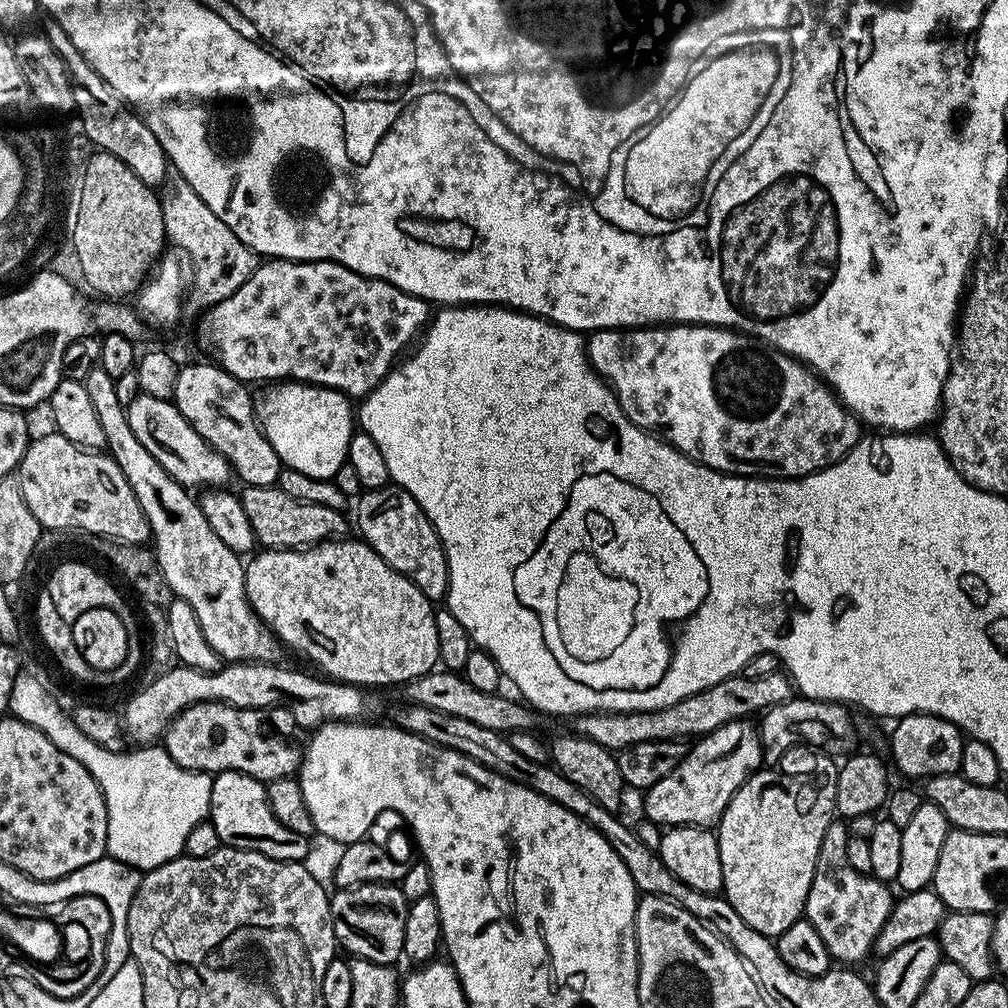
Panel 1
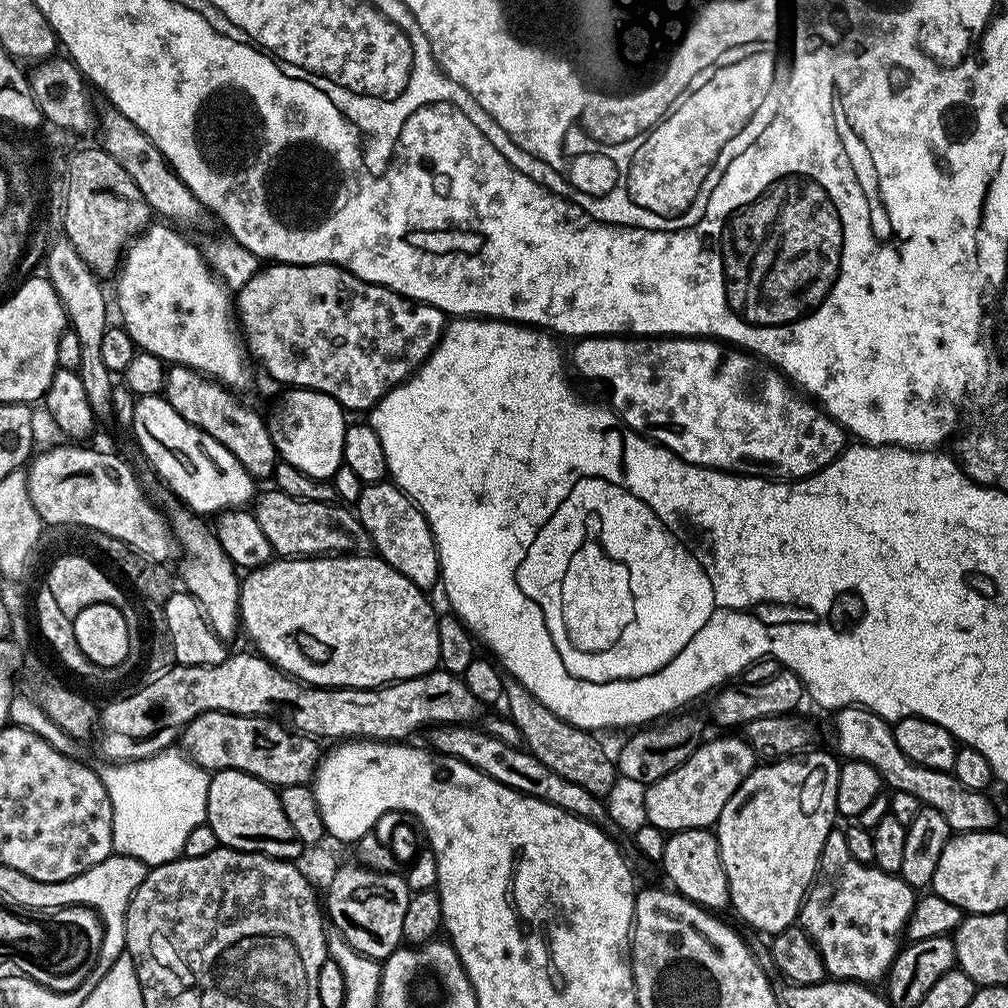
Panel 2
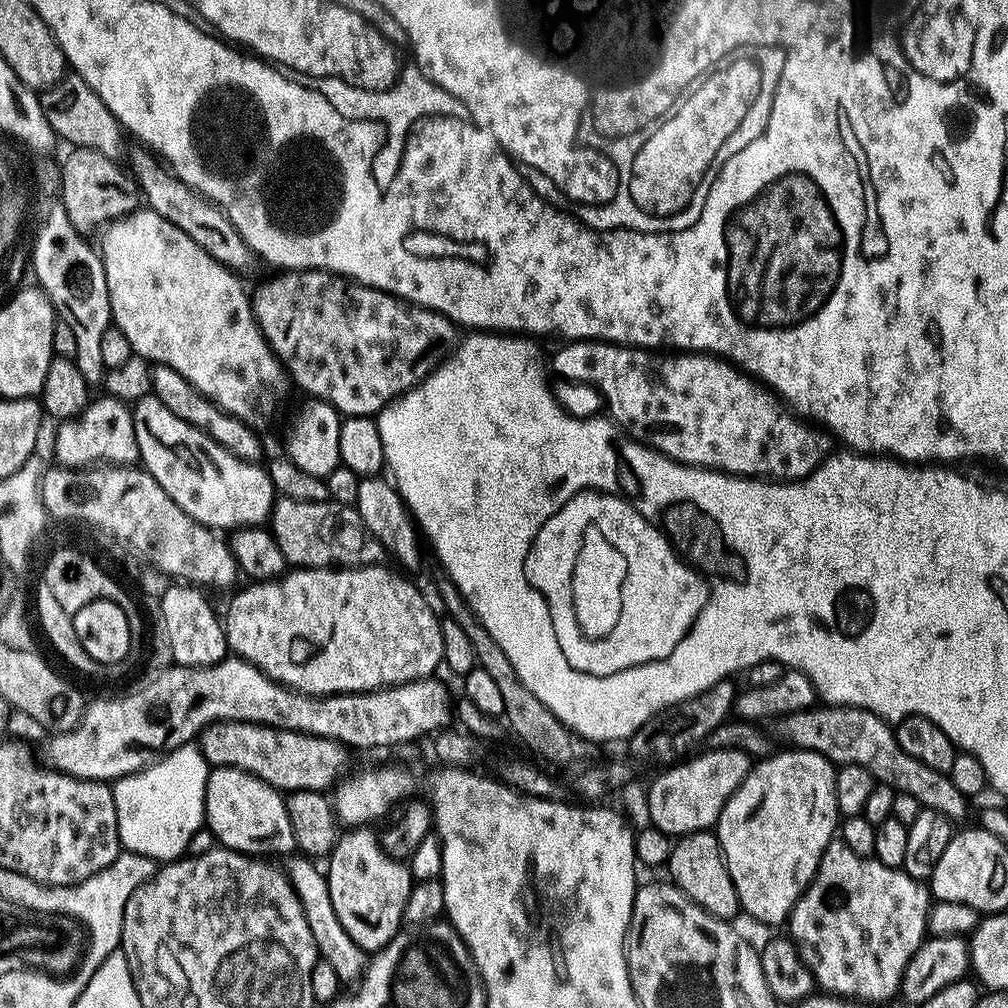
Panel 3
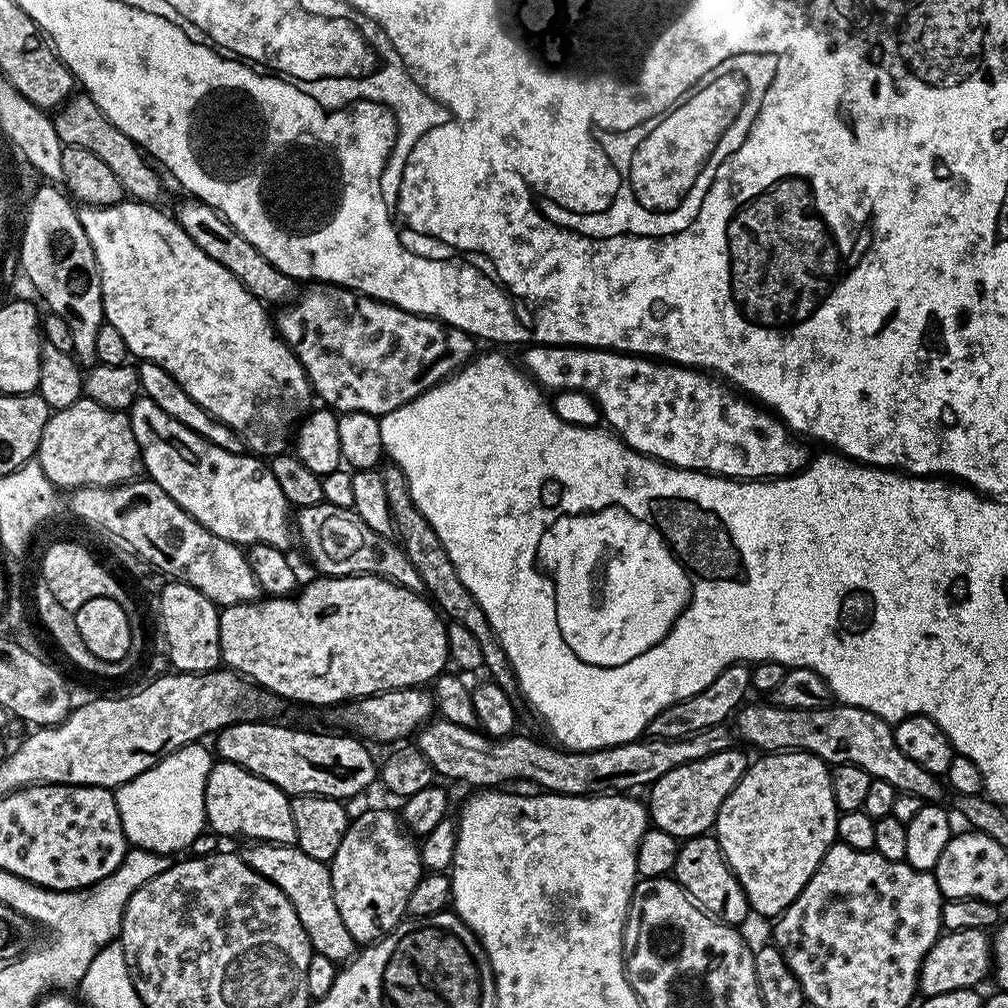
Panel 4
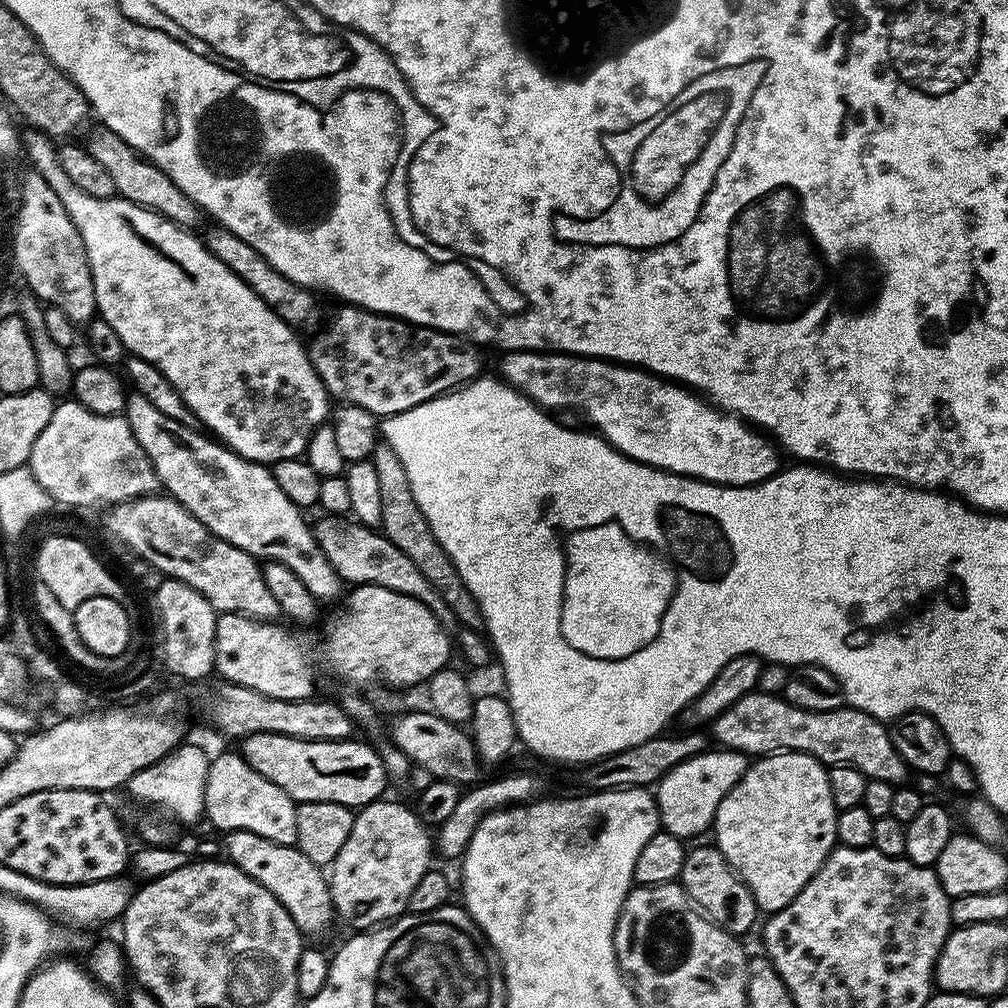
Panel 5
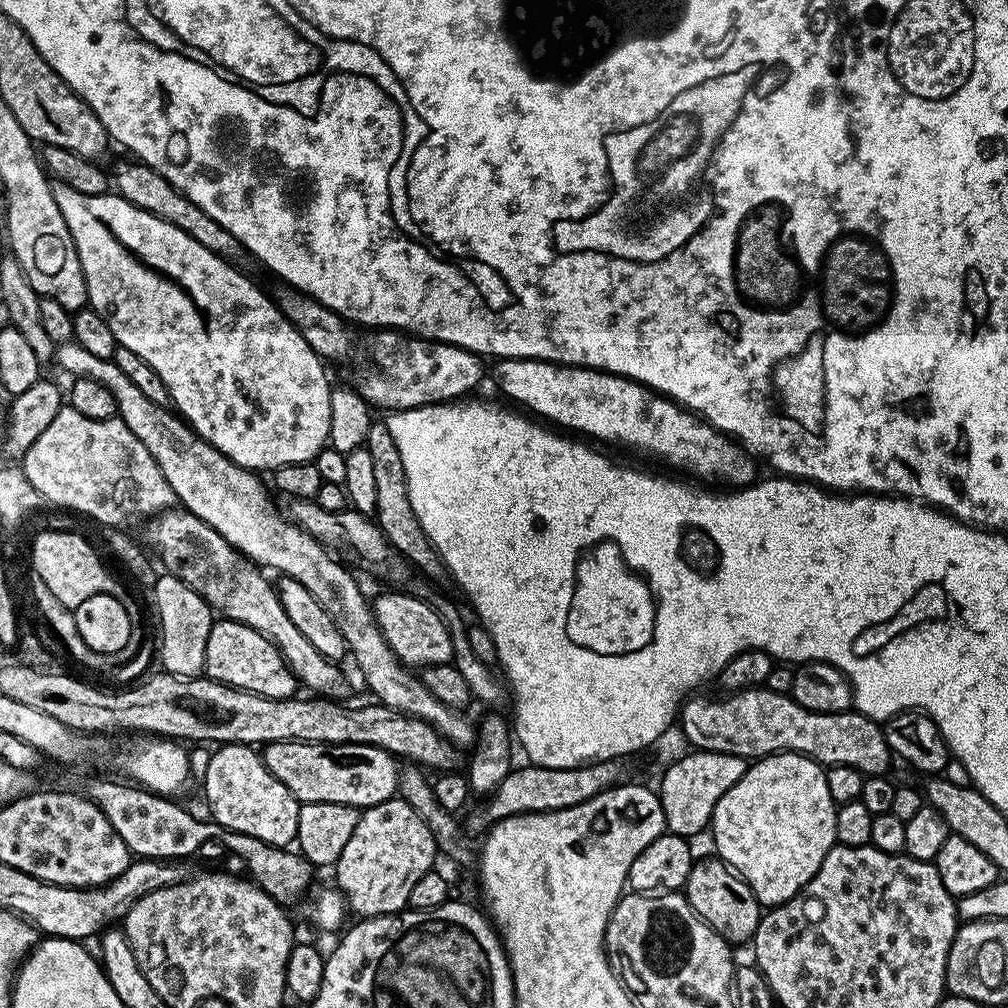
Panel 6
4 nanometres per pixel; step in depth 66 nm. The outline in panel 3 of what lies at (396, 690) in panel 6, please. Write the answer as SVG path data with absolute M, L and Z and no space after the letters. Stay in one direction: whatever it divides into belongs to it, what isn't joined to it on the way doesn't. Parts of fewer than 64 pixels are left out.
M149 394L135 401L132 417L143 467L190 518L209 529L235 530L263 525L271 517L272 502L277 497L276 489L273 488L267 471L259 463L234 458L234 454L230 454L218 442L211 440L205 432L195 428L193 424L187 424L182 418L178 418L178 414L162 406L157 396Z

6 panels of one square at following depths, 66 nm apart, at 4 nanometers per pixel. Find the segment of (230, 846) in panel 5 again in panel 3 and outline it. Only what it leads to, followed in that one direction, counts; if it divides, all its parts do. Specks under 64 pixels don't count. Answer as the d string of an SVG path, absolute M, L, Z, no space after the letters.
M303 854L293 855L289 860L292 861L286 864L288 881L294 886L298 898L302 902L306 922L310 922L310 934L314 934L319 959L328 960L330 966L334 966L334 970L342 982L359 981L364 974L364 969L368 966L370 956L369 953L361 950L358 942L354 942L354 938L350 938L350 934L346 934L346 930L342 930L342 922L338 922L338 914L334 914L334 902L330 902L330 886L327 875L321 869L319 872L312 865L315 863Z

